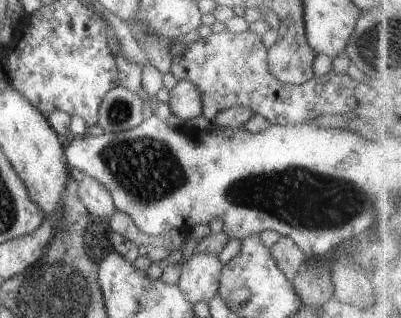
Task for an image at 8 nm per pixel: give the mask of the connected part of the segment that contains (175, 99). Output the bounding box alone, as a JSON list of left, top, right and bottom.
[167,81,202,124]

